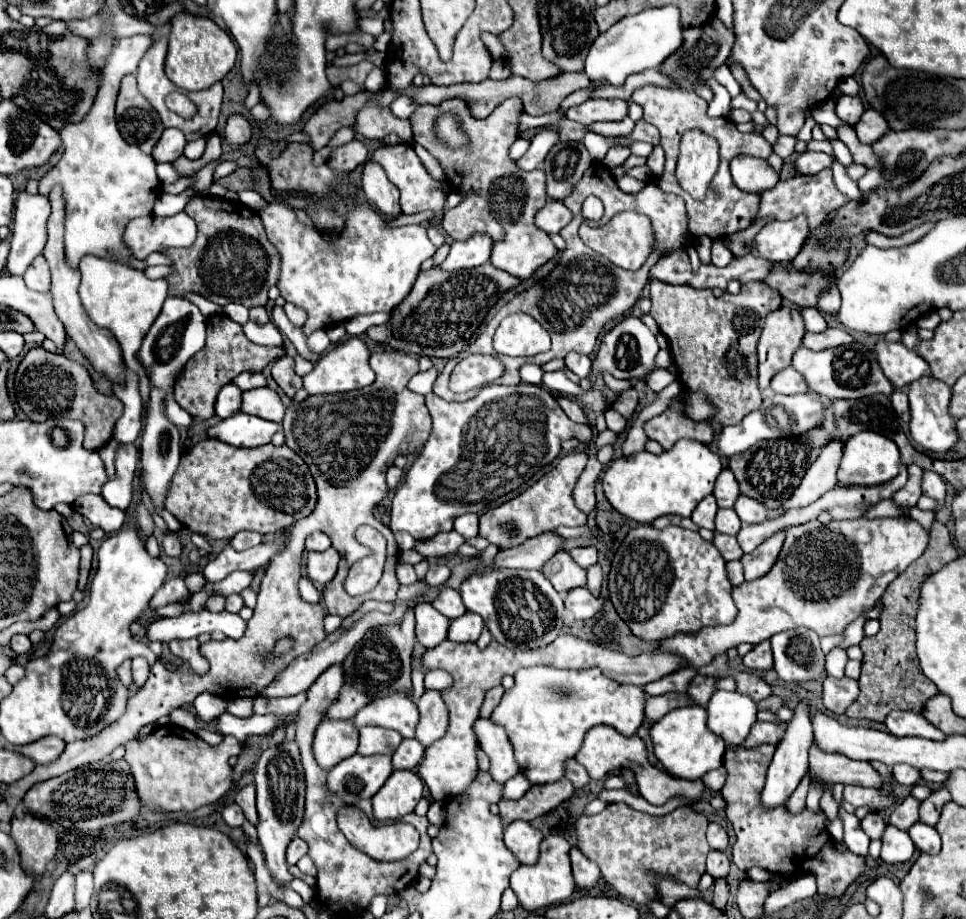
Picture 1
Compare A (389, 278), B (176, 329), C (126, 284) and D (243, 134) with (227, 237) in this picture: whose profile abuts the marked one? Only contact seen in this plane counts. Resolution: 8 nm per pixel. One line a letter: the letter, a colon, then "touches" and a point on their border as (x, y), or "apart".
A: touches (273, 245)
B: touches (176, 295)
C: touches (168, 286)
D: apart

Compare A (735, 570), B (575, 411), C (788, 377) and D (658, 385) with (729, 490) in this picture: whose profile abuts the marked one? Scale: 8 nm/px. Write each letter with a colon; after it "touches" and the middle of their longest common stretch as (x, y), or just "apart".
A: apart
B: apart
C: apart
D: apart

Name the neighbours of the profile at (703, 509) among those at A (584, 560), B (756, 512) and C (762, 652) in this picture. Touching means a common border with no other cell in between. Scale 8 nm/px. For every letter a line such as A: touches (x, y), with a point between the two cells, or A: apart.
A: apart
B: apart
C: apart

